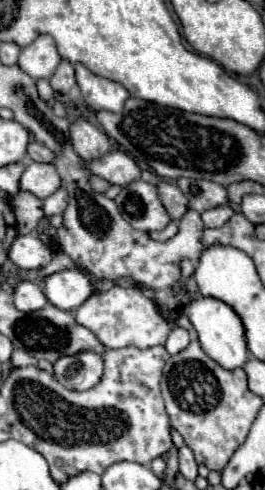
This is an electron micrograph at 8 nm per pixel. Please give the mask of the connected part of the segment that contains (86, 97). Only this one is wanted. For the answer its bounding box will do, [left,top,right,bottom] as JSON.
[75,64,129,112]

